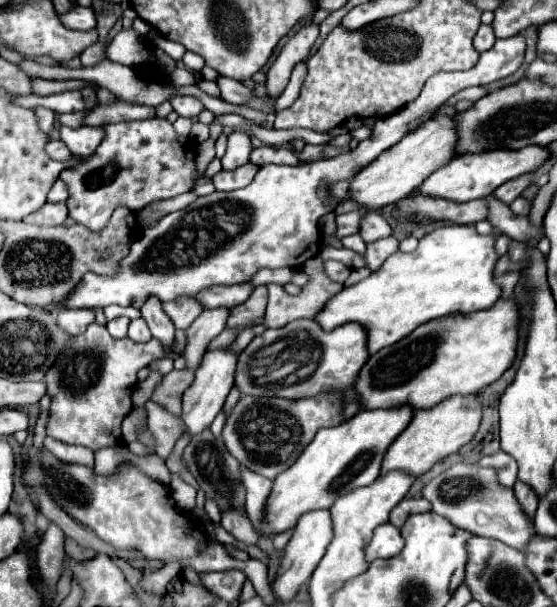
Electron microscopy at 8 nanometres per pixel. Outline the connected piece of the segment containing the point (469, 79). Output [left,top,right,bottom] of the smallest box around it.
[37,36,525,312]

